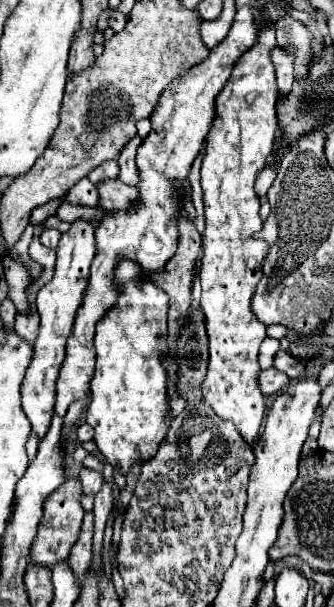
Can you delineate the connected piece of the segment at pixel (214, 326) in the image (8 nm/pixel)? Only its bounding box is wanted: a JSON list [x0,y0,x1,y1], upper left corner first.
[199,23,279,443]

